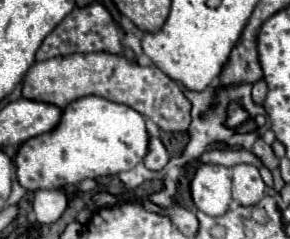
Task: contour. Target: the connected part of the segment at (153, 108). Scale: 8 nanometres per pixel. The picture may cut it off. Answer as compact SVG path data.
M74 53L66 57L52 57L46 61L36 61L22 79L22 97L30 101L64 107L70 101L86 95L98 95L108 101L128 105L152 119L164 131L186 131L190 125L190 101L184 97L178 85L162 75L162 71L156 67L128 63L122 55Z

